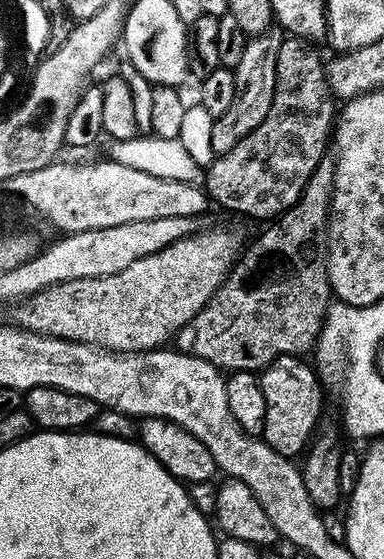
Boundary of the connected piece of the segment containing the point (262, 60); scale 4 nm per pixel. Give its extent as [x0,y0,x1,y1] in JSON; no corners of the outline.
[212,28,284,156]

